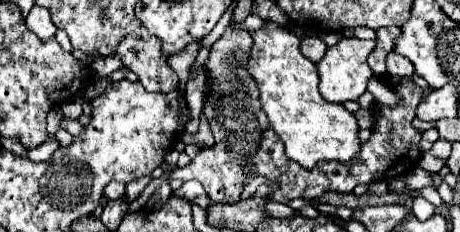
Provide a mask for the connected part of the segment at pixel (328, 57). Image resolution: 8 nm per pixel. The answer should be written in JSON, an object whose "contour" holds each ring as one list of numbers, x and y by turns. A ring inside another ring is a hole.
{"contour":[[341,38,335,46,329,46,325,56,317,62,317,74,319,74,319,90,325,100,329,102,347,102,357,100,367,90,367,80,373,76,367,56,371,54,371,48,375,48,375,40,359,40,359,38]]}

